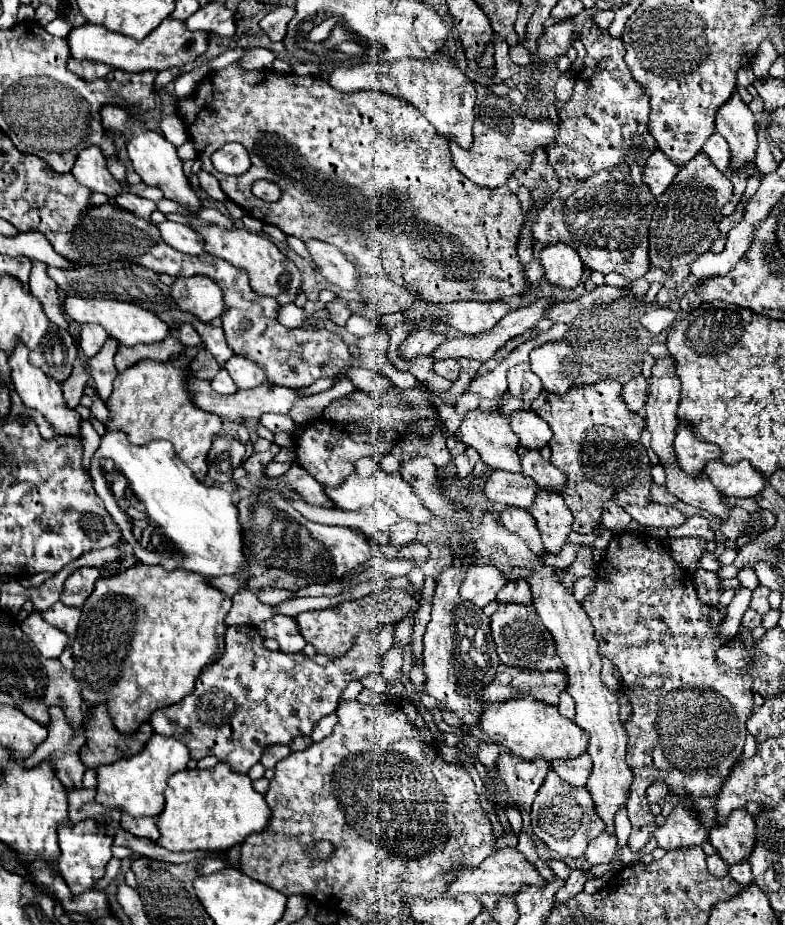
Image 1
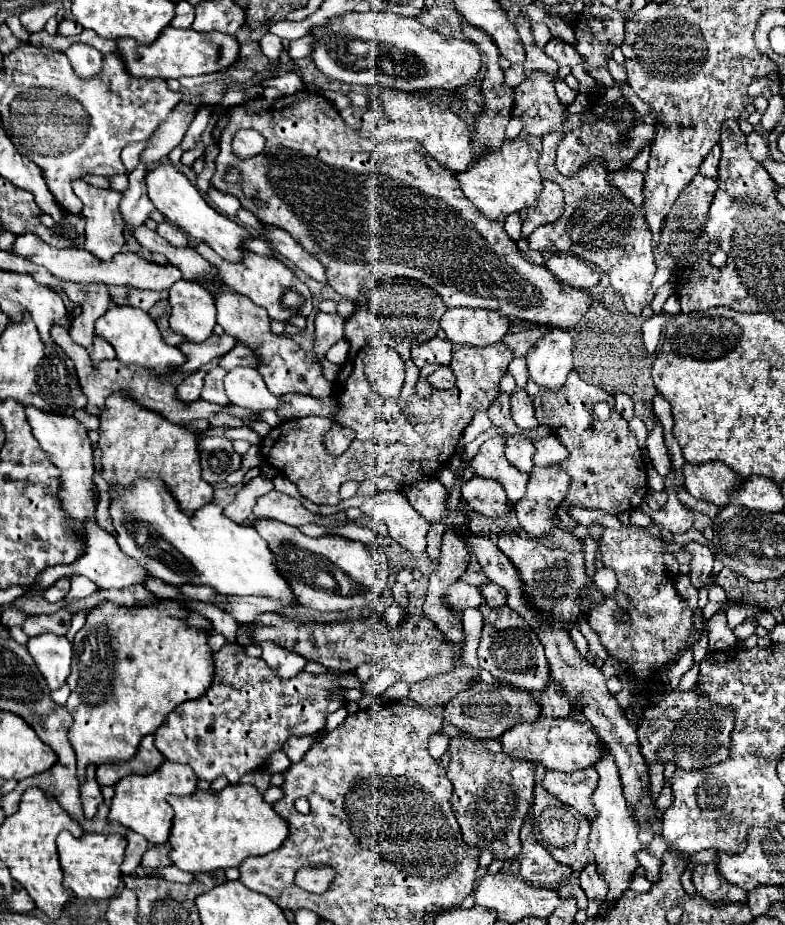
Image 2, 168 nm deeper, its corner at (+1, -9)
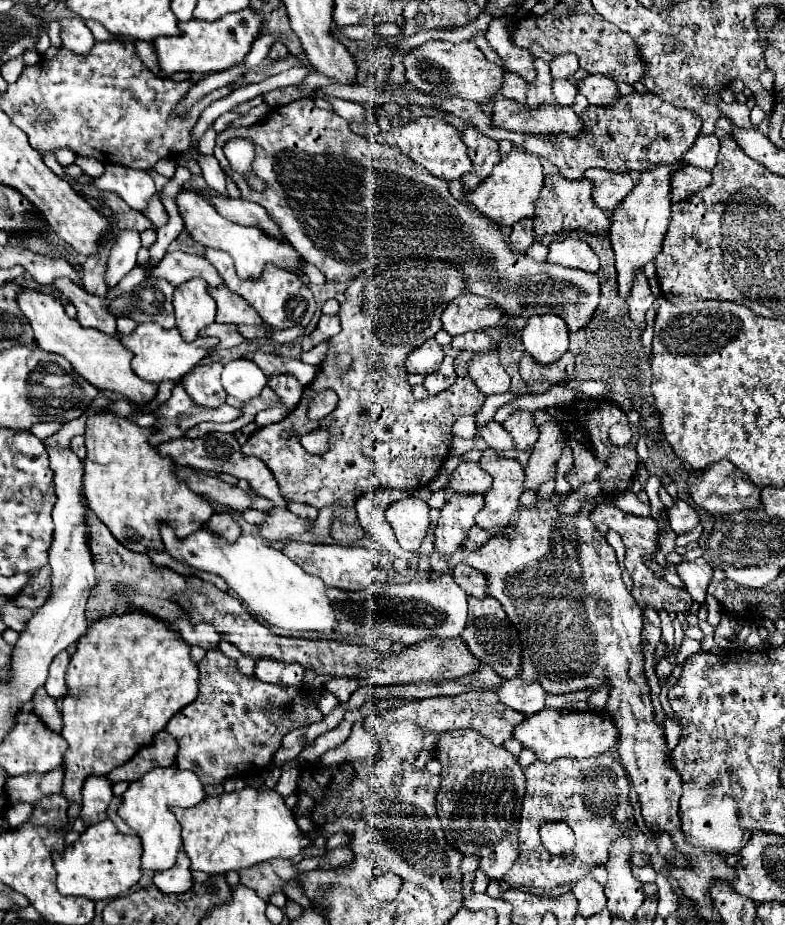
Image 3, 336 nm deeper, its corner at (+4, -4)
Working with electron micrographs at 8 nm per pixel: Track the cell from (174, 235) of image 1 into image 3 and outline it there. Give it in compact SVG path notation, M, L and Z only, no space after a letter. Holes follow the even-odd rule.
M155 194L155 196L151 196L151 198L147 200L147 208L143 210L143 216L145 216L145 218L149 218L157 228L161 228L161 226L165 226L165 224L167 224L169 216L167 216L167 212L165 212L163 204L161 204L159 194Z

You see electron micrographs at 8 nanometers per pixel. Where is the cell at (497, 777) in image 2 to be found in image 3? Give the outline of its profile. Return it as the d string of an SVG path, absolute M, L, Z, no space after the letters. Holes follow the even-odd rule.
M455 730L439 734L433 748L433 756L441 764L441 788L437 792L437 816L441 818L441 828L445 840L463 856L479 856L479 870L485 872L489 880L501 882L505 872L513 866L517 850L517 822L521 814L521 798L525 794L525 776L517 758L503 746L495 746L477 734L477 730Z

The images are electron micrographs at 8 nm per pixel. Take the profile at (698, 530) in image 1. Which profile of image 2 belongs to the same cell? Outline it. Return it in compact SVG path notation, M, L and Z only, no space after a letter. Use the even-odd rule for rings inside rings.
M690 541L684 545L684 551L692 553L692 563L690 563L690 579L692 579L692 585L696 589L700 589L702 585L708 583L708 575L712 573L712 563L714 563L714 557L710 553L710 549L702 543L696 543L696 541Z

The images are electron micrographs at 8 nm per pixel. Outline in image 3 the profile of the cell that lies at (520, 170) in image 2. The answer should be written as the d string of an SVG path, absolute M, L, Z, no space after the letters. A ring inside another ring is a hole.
M513 150L507 158L503 158L493 168L493 174L467 196L463 196L463 184L459 180L453 180L449 184L449 192L453 198L457 198L457 200L465 198L483 216L491 218L499 226L513 226L515 222L519 222L523 218L531 218L533 206L535 206L535 200L539 198L541 188L543 188L543 166L541 166L539 158L533 154L521 152L521 150Z

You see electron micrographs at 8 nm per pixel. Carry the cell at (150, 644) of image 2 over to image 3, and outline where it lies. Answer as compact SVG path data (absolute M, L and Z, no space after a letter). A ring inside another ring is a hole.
M123 614L107 616L93 622L85 636L77 642L77 652L71 656L67 668L69 696L63 700L63 730L61 736L69 748L63 758L63 788L61 794L79 804L81 788L87 776L107 776L113 768L125 764L141 748L149 746L157 732L165 730L167 722L181 708L197 698L197 664L189 658L189 644L185 644L177 632L169 630L161 620L147 614Z

